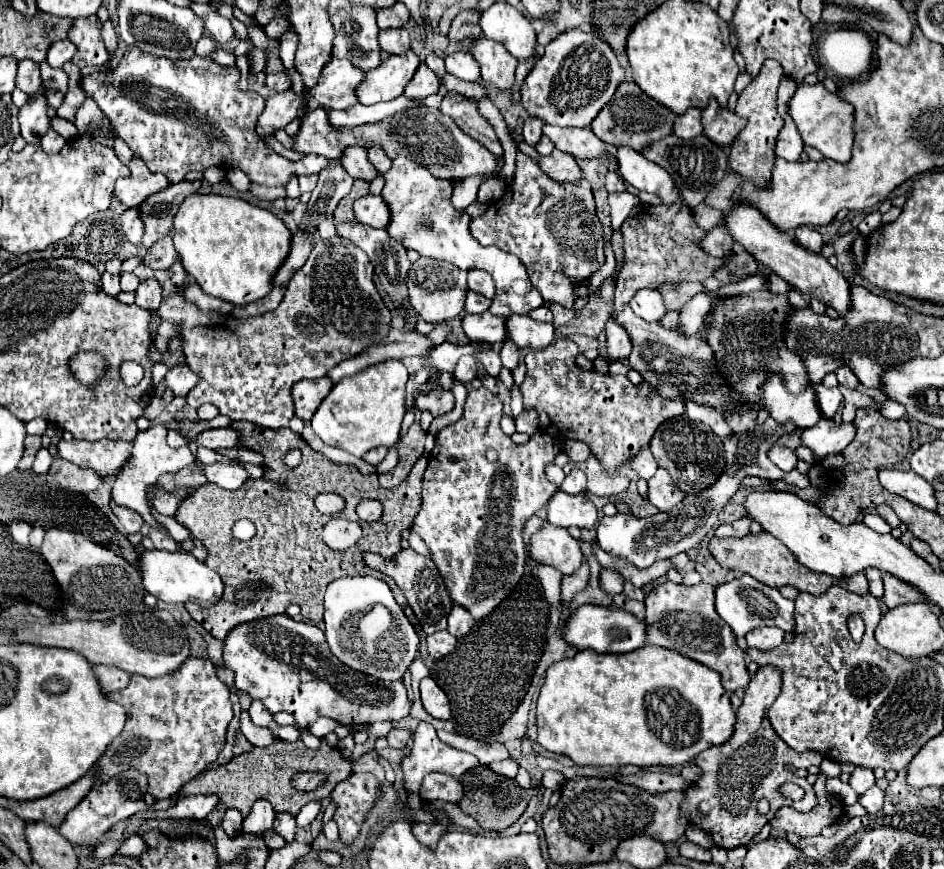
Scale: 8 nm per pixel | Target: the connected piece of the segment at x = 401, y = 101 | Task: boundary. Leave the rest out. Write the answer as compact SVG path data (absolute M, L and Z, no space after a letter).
M405 95L387 101L387 103L375 103L375 105L355 105L347 111L333 111L329 109L329 121L337 127L357 127L365 123L379 123L379 119L385 119L389 115L397 115L401 111L409 111L409 107L421 107L421 99L409 99Z

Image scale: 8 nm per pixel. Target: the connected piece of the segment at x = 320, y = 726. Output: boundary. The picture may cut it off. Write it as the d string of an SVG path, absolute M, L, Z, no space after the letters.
M321 717L321 719L317 719L313 725L309 725L307 727L307 731L311 733L311 735L315 735L315 737L327 737L329 733L333 733L335 731L335 727L337 727L337 723L333 721L333 719L327 719L327 717Z

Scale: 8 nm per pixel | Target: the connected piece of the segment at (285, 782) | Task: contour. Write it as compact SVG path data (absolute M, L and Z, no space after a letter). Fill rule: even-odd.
M277 739L269 747L263 747L263 749L255 747L251 753L233 757L227 765L221 765L209 773L205 773L205 775L199 775L197 779L183 785L181 791L185 795L217 793L221 797L217 807L223 807L223 809L235 807L241 811L243 817L249 813L251 805L257 799L267 799L275 811L287 811L291 815L297 815L299 809L303 805L307 805L309 801L325 799L327 795L331 795L333 787L337 783L345 781L349 775L351 775L351 763L343 761L339 751L329 747L325 743L325 739L321 741L321 749L317 749L317 751L307 749L301 741L289 743L289 741ZM305 771L321 771L321 775L325 775L323 787L317 787L315 791L293 791L293 775L301 775Z

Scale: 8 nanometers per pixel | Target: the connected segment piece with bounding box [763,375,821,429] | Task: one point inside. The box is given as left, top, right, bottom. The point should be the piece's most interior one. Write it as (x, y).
(803, 409)

